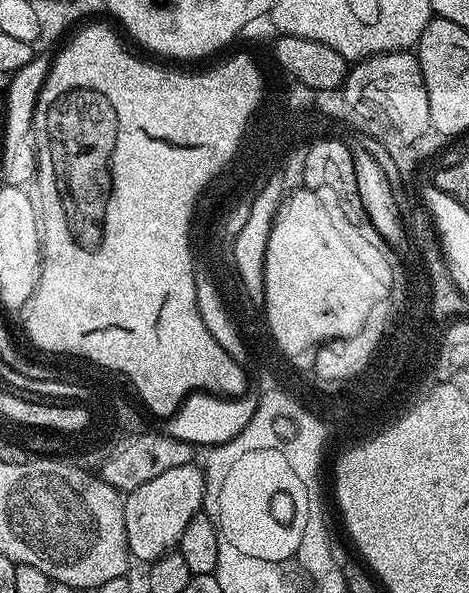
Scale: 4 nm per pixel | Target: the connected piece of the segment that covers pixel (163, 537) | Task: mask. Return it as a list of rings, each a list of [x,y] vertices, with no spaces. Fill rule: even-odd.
[[[192,463],[185,467],[173,467],[162,475],[141,483],[132,493],[126,494],[125,535],[127,546],[136,562],[150,563],[172,552],[178,546],[189,519],[193,519],[204,508],[203,496],[207,493],[207,478],[202,468]]]

